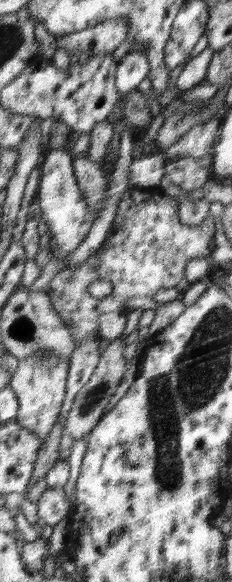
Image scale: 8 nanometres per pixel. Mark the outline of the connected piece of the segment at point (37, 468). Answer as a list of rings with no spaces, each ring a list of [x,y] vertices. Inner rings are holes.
[[[62,421],[56,422],[54,428],[50,432],[50,436],[46,437],[39,448],[37,459],[34,465],[34,470],[26,487],[25,493],[27,493],[34,483],[40,478],[44,478],[50,468],[52,468],[56,462],[61,460],[60,457],[60,438],[64,433]]]

